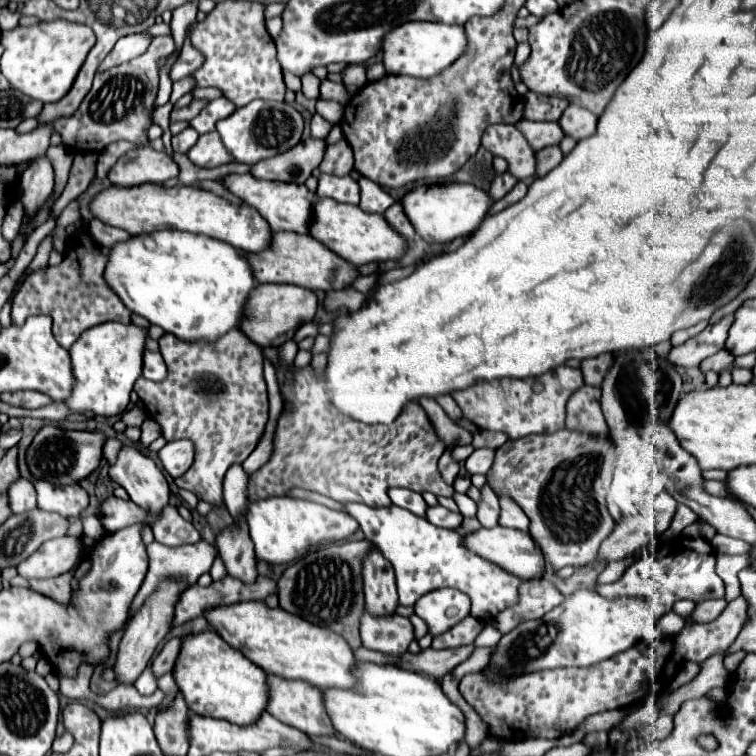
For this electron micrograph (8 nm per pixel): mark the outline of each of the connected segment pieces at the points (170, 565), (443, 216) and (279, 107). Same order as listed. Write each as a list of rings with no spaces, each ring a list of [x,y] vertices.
[[[153,541],[151,545],[147,545],[147,555],[149,555],[149,571],[147,571],[147,579],[143,581],[139,593],[135,595],[133,603],[131,603],[131,609],[129,609],[129,619],[135,615],[135,611],[141,609],[141,605],[157,591],[157,587],[161,585],[161,579],[167,581],[167,579],[173,579],[173,581],[181,581],[181,583],[187,583],[187,585],[195,585],[197,579],[207,573],[211,569],[211,563],[217,555],[217,549],[205,541],[197,543],[197,545],[181,545],[181,547],[167,547],[167,545],[161,545],[157,541]]]
[[[441,183],[429,187],[415,187],[401,199],[401,203],[405,203],[405,209],[409,209],[409,219],[413,219],[417,233],[427,243],[443,245],[457,237],[473,235],[489,215],[493,199],[487,191],[469,183]]]
[[[255,99],[247,107],[237,109],[227,119],[217,121],[215,127],[217,127],[217,133],[221,135],[225,149],[231,153],[231,157],[237,163],[253,165],[261,159],[275,157],[275,155],[295,147],[303,135],[303,117],[299,115],[299,111],[293,105],[289,105],[285,101],[279,103],[279,101]]]

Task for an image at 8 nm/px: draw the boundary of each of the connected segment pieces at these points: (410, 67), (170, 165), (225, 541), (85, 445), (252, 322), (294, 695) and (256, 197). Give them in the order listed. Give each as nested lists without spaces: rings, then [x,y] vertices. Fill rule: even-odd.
[[[429,21],[403,23],[403,27],[395,27],[393,31],[389,31],[389,35],[385,35],[383,65],[387,73],[429,79],[449,69],[459,57],[467,53],[467,47],[469,47],[467,33],[461,25],[445,25],[445,23],[429,23]]]
[[[149,145],[125,153],[109,171],[109,181],[119,187],[135,187],[143,183],[163,183],[179,177],[177,163],[165,153]]]
[[[243,521],[241,527],[225,529],[217,537],[217,549],[219,555],[227,567],[227,575],[233,579],[239,579],[243,583],[255,583],[257,581],[257,569],[255,569],[255,553],[253,543],[249,539],[247,523]]]
[[[43,425],[27,447],[25,459],[29,473],[35,481],[49,481],[55,485],[73,485],[93,473],[101,461],[101,449],[105,443],[103,433],[69,431],[53,425]]]
[[[265,283],[259,285],[257,291],[249,297],[249,307],[253,307],[253,319],[245,319],[245,335],[259,347],[279,347],[285,341],[289,341],[295,331],[303,325],[315,319],[319,301],[317,295],[311,289],[299,287],[299,285],[275,285],[275,283]]]
[[[269,675],[269,713],[283,723],[289,723],[291,727],[297,727],[305,731],[311,737],[329,737],[337,735],[323,701],[323,691],[309,685],[309,683],[285,683],[285,679],[277,679],[275,675]]]
[[[249,173],[229,175],[225,177],[223,183],[233,195],[237,195],[247,205],[261,211],[261,215],[269,221],[273,231],[293,231],[301,235],[309,233],[309,225],[313,221],[313,211],[317,205],[317,195],[309,191],[305,185],[293,185],[293,183],[281,183],[281,181],[261,181],[261,179],[253,179],[253,175]]]

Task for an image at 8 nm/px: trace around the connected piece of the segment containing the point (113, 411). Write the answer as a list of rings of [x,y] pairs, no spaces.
[[[107,321],[103,325],[95,325],[83,331],[81,337],[69,349],[75,383],[71,395],[63,401],[67,409],[73,415],[81,415],[87,411],[105,417],[121,415],[129,405],[133,383],[141,375],[145,337],[147,337],[145,329],[137,325],[123,325],[117,321]]]

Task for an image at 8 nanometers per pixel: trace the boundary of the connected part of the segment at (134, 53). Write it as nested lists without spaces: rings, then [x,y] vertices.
[[[143,33],[121,37],[115,43],[113,51],[103,59],[103,63],[99,65],[97,71],[103,73],[103,71],[107,71],[107,69],[111,69],[115,65],[121,65],[121,63],[127,63],[127,61],[139,57],[149,47],[149,43],[151,43],[151,37],[149,35],[143,35]]]

